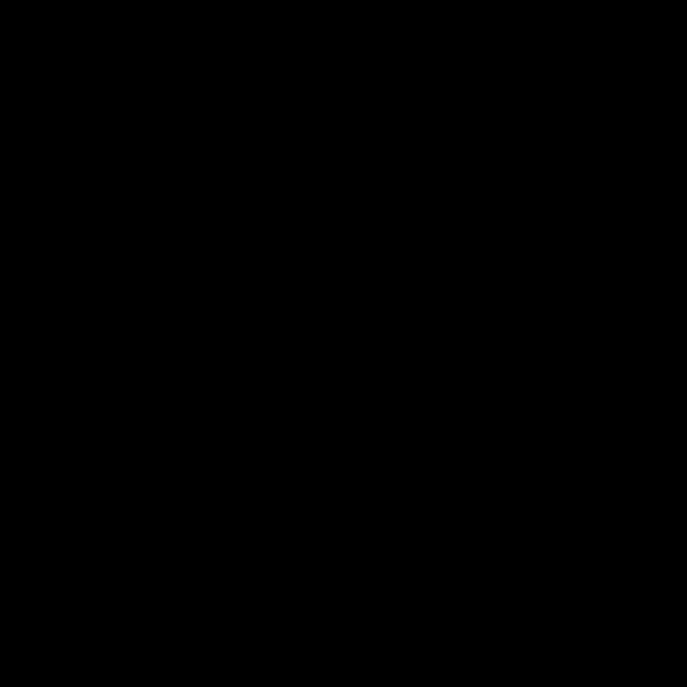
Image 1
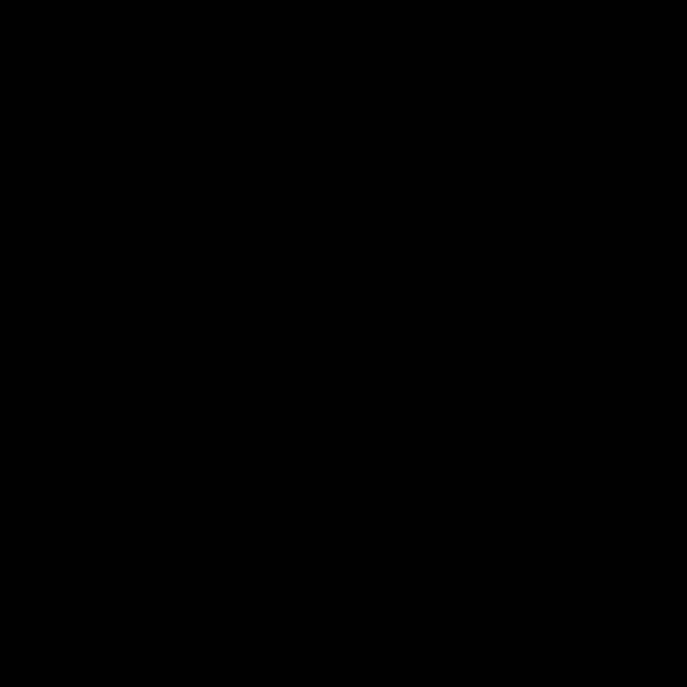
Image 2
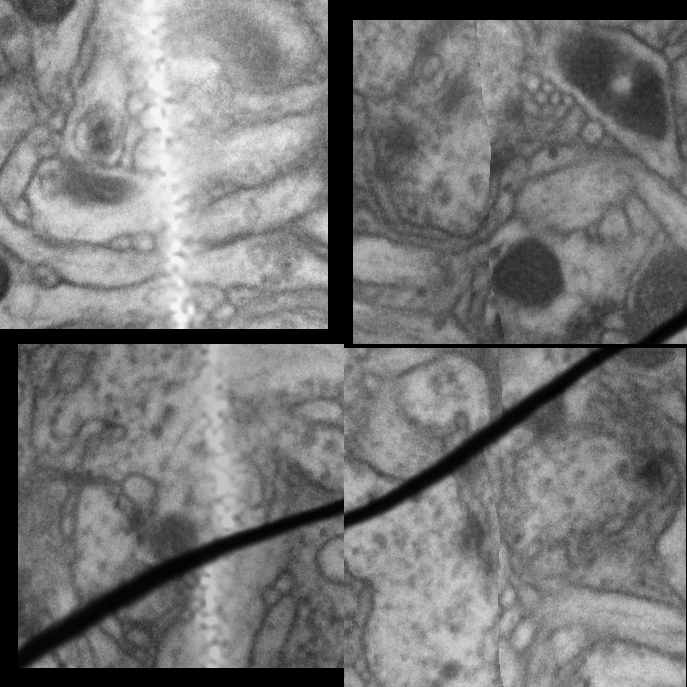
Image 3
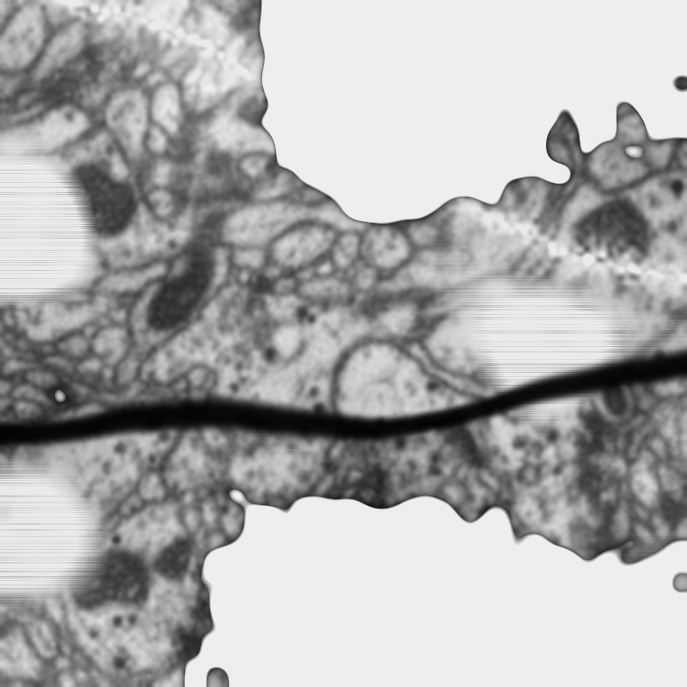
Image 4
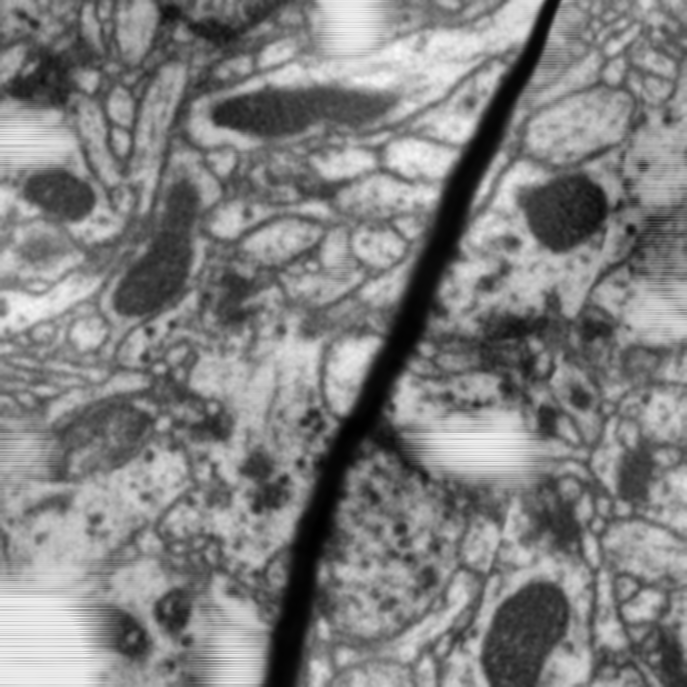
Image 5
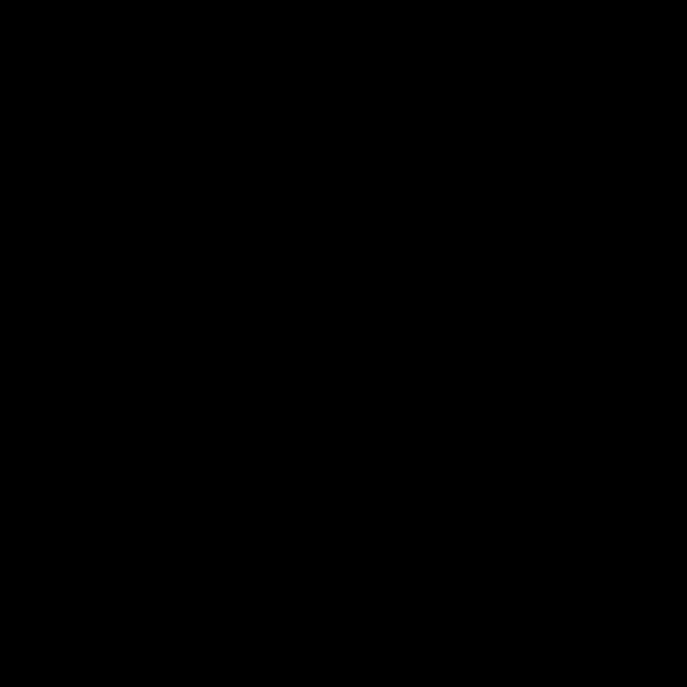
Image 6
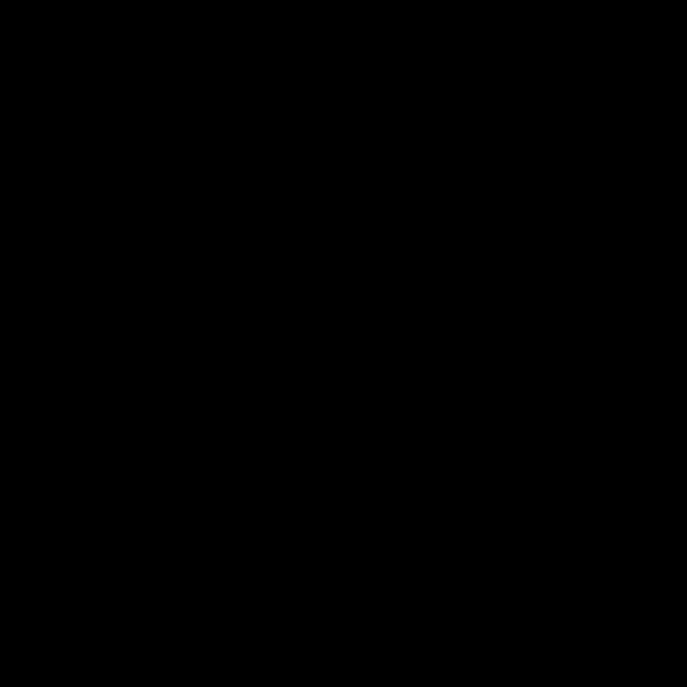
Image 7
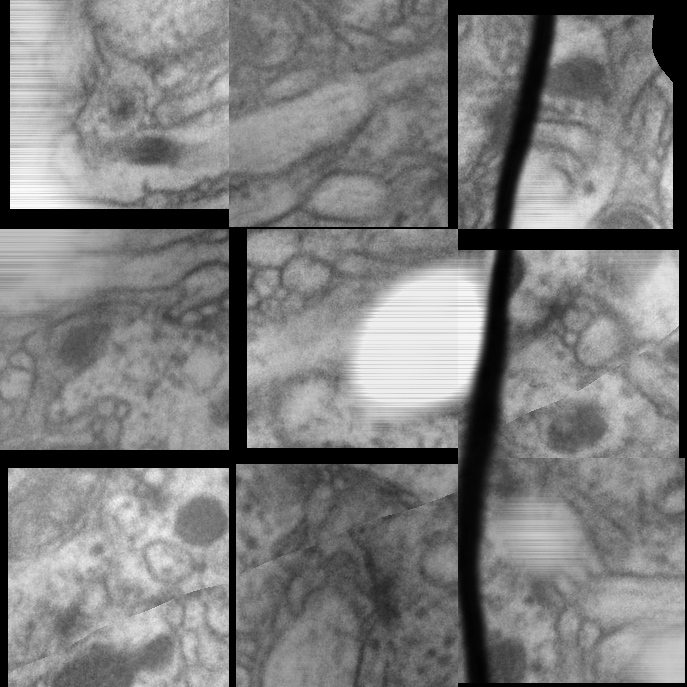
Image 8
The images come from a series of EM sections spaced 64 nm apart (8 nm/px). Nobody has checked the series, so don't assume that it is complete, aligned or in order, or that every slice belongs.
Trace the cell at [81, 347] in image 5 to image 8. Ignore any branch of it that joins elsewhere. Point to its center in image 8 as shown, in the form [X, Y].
[15, 385]

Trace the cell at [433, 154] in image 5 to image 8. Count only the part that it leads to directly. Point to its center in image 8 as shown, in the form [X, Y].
[345, 195]

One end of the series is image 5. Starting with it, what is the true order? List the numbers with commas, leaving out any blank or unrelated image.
5, 4, 8, 3

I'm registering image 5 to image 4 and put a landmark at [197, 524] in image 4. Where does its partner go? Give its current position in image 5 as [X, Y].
[199, 571]

